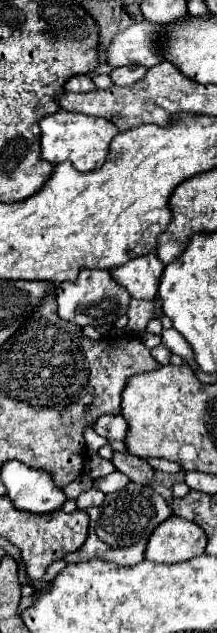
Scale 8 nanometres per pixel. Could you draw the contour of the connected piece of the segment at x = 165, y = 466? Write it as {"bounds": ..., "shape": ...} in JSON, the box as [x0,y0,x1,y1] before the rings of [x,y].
{"bounds":[147,458,181,472],"shape":[[[147,458],[147,462],[155,468],[155,470],[161,470],[161,472],[179,472],[181,466],[177,462],[171,462],[163,460],[163,458]]]}

